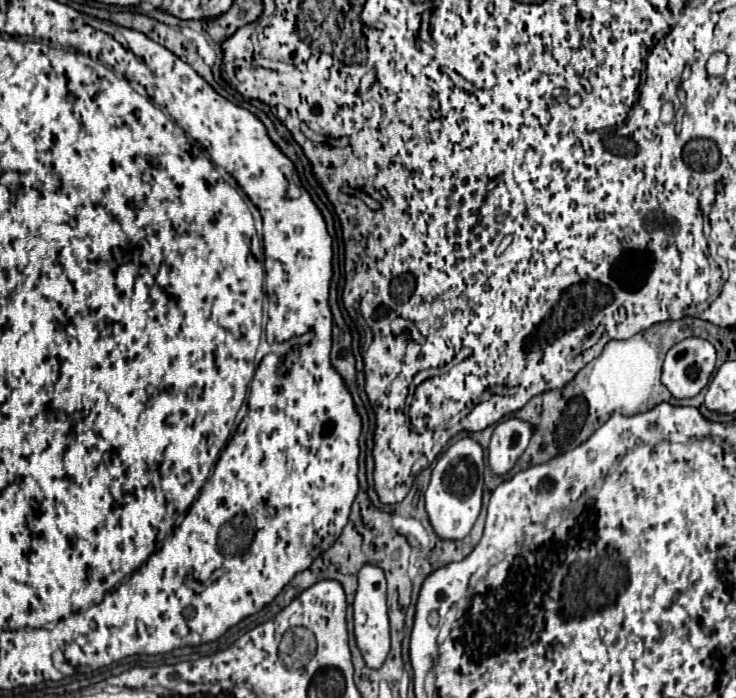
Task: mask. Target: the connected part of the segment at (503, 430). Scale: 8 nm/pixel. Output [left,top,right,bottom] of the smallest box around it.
[488,419,530,479]

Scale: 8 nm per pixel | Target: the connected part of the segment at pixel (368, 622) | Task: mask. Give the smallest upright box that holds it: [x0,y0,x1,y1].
[354,565,390,669]

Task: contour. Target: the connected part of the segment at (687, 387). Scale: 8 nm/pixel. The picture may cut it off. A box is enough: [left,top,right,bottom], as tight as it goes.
[662,339,716,399]

